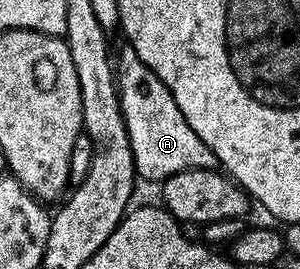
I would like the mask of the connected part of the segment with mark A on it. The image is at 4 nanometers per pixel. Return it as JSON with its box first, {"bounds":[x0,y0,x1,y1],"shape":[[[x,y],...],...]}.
{"bounds":[116,43,218,183],"shape":[[[129,43],[123,44],[123,49],[116,53],[116,84],[135,171],[141,180],[161,183],[180,171],[212,169],[218,165],[208,143],[188,127],[188,119],[184,119],[184,111],[176,107],[172,91],[160,83]]]}

